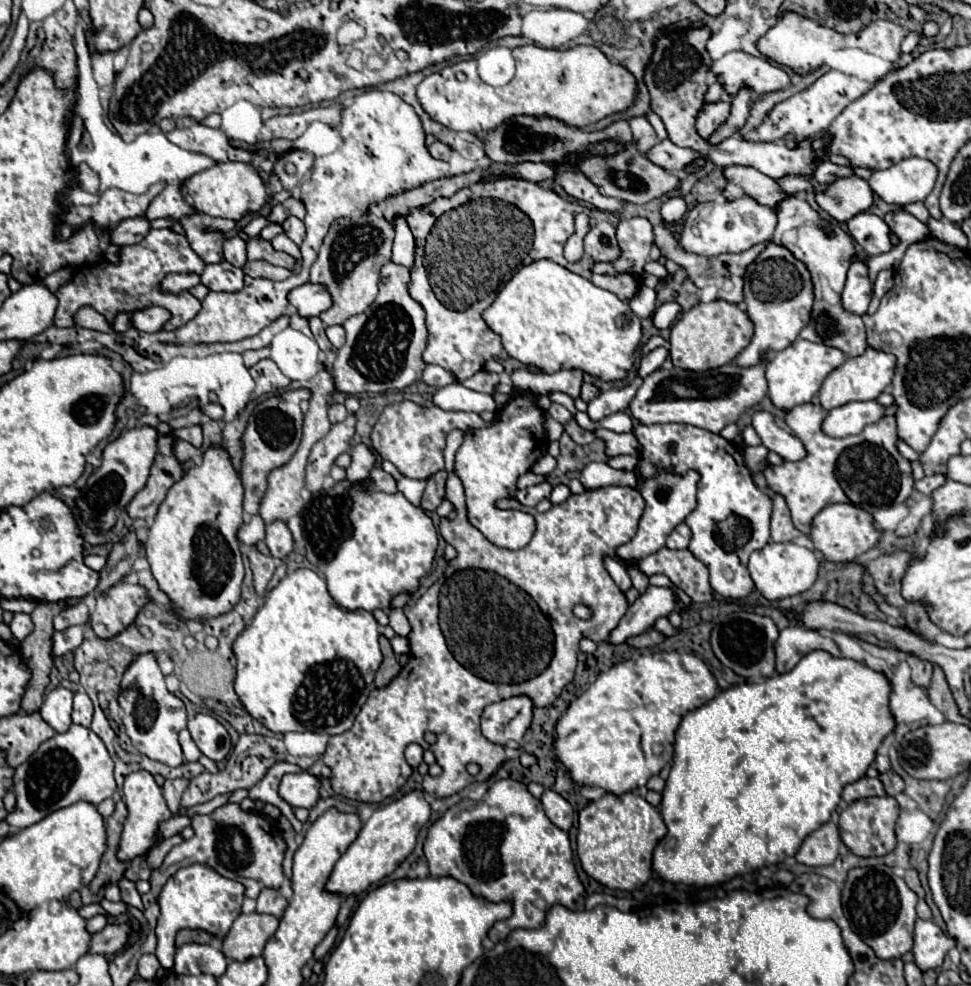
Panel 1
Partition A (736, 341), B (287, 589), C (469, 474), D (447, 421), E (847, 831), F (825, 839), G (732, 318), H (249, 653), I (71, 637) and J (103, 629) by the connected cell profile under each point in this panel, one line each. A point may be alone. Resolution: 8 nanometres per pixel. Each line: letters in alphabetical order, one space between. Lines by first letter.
A G
B H
C
D
E
F
I
J

